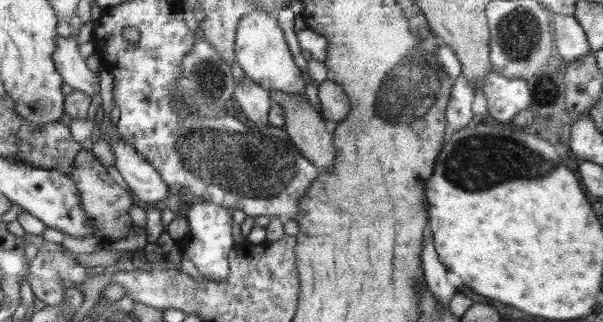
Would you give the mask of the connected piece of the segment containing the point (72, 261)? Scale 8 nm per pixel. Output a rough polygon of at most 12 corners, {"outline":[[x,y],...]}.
{"outline":[[44,241],[28,267],[32,292],[63,300],[61,280],[80,285],[87,268],[63,243]]}

